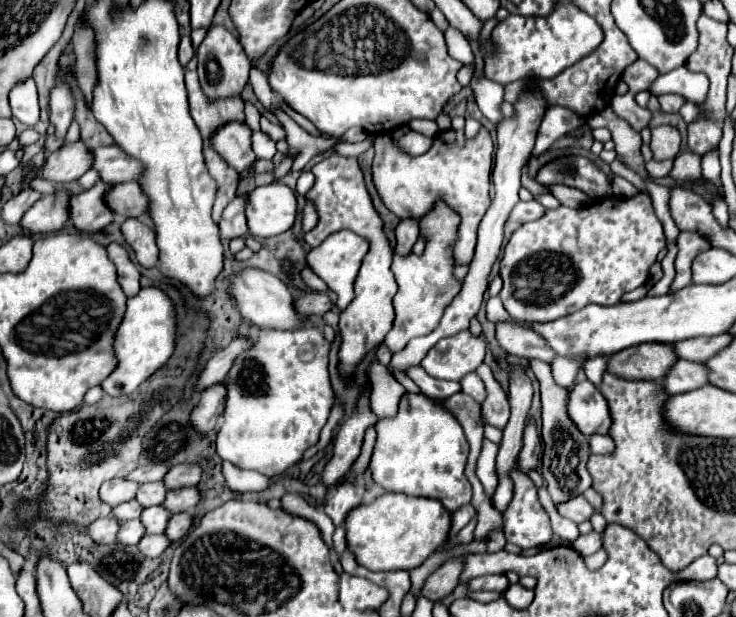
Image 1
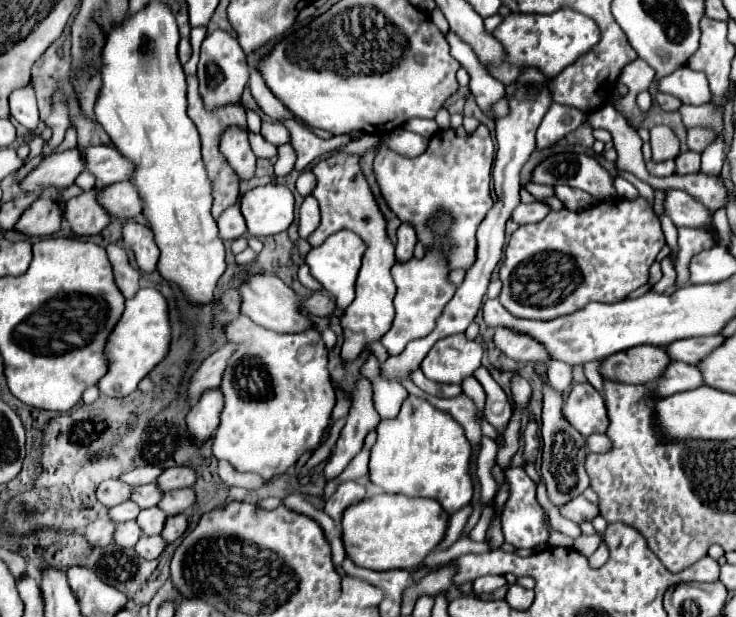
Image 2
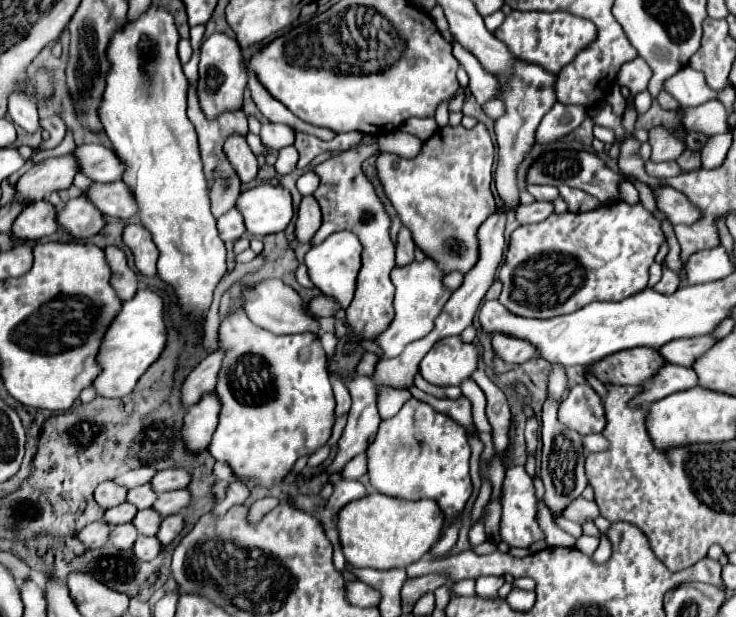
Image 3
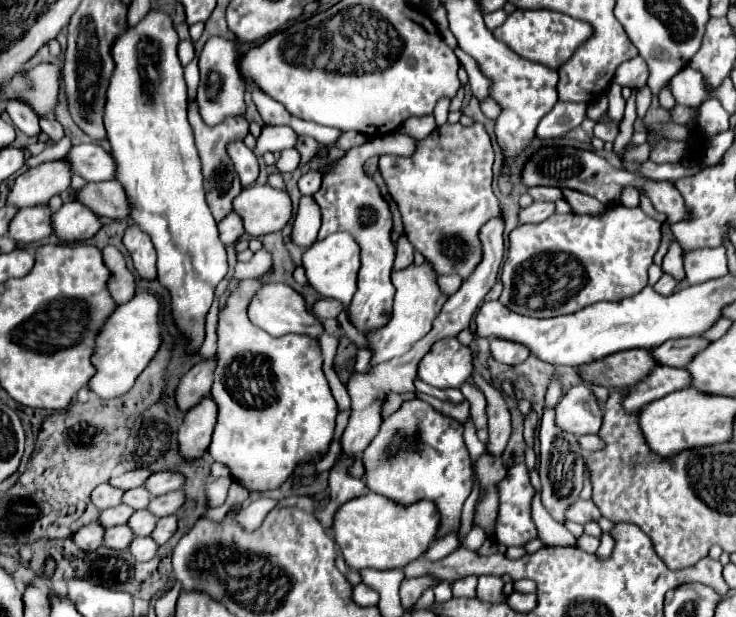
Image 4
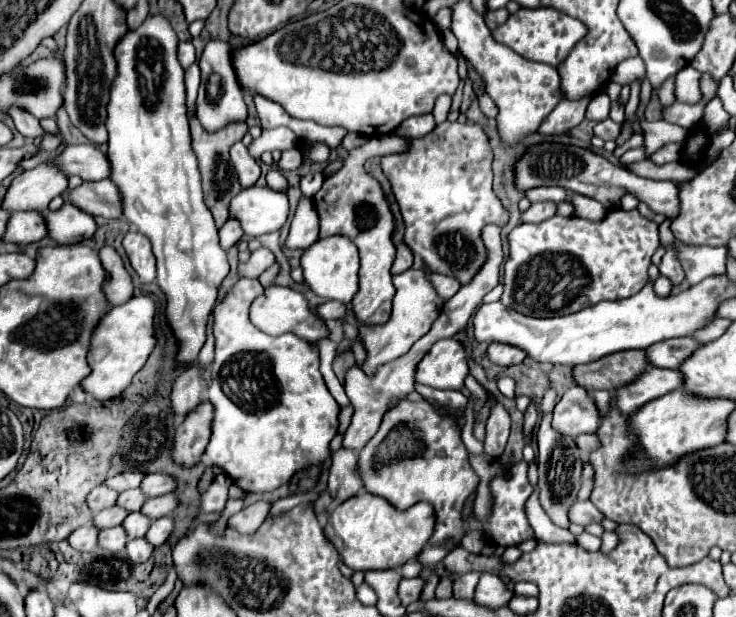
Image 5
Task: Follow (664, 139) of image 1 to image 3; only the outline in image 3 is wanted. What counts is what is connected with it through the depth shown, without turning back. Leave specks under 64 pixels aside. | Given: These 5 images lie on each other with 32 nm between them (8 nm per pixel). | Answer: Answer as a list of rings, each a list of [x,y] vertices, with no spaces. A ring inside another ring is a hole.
[[[656,126],[650,130],[650,144],[652,144],[652,162],[670,162],[678,160],[686,150],[684,142],[678,140],[668,128]]]

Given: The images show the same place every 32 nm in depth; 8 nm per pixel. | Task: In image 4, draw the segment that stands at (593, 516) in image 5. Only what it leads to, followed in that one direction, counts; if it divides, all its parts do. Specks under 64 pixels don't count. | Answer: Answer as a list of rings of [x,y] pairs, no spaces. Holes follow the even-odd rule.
[[[576,500],[572,504],[572,508],[568,508],[566,518],[570,522],[578,522],[578,524],[588,524],[588,522],[598,522],[602,518],[600,510],[596,508],[596,504],[592,504],[592,500]]]

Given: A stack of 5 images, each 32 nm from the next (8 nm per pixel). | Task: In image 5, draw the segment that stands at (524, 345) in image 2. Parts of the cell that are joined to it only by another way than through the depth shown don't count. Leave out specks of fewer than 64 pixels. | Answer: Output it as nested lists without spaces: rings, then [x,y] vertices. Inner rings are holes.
[[[490,344],[488,358],[498,366],[512,366],[520,364],[526,358],[526,352],[520,352],[520,348],[512,348],[508,344]]]

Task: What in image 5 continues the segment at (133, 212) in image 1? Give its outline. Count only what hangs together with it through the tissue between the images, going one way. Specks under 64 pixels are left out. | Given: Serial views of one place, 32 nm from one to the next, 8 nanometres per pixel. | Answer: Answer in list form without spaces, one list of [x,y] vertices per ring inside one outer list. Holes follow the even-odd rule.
[[[110,180],[82,182],[78,188],[66,190],[66,202],[96,218],[120,218],[120,194]]]

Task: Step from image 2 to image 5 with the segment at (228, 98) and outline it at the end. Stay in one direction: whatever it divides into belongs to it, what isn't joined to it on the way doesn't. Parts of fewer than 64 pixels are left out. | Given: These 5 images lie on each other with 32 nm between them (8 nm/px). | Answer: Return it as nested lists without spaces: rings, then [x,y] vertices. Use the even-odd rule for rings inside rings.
[[[208,42],[202,58],[198,62],[202,70],[202,84],[198,90],[198,102],[196,102],[196,116],[206,132],[218,132],[220,128],[234,124],[234,122],[246,122],[248,110],[242,98],[242,88],[236,80],[236,74],[232,72],[230,64],[230,50],[232,46],[228,42]]]

